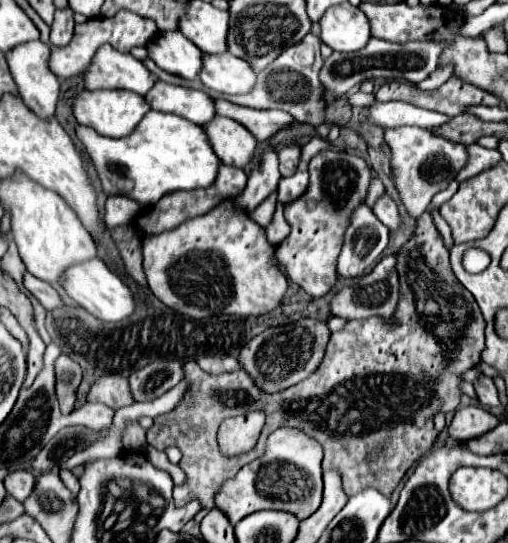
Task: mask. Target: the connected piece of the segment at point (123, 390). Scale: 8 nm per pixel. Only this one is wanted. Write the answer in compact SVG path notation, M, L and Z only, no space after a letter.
M106 374L106 376L100 376L88 396L86 396L88 402L100 402L100 404L106 404L110 406L112 410L118 410L122 406L130 406L134 404L134 396L130 392L130 384L128 384L128 378L120 376L120 374Z

